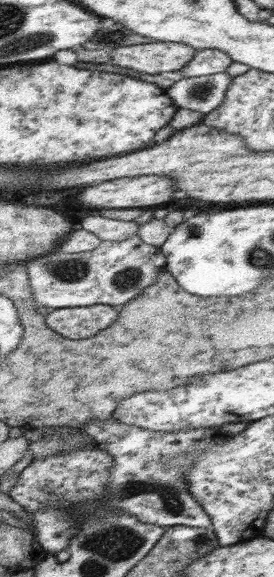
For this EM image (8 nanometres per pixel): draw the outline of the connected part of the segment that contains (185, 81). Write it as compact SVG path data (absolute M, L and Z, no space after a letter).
M227 72L184 77L166 91L179 109L188 108L206 115L223 104L231 80L233 77Z

